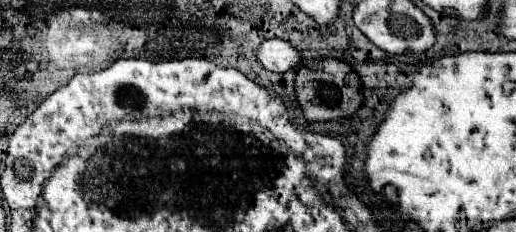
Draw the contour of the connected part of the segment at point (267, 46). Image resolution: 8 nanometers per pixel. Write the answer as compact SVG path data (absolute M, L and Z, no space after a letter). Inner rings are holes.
M266 40L258 48L258 60L266 70L272 72L288 72L292 68L302 66L302 54L284 40Z

